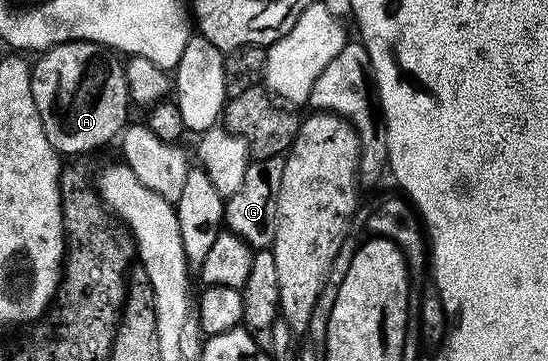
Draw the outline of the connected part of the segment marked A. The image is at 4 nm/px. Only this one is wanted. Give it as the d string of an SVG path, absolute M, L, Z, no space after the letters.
M62 43L42 52L31 69L33 101L41 113L41 125L49 145L60 156L83 155L94 147L103 147L128 126L126 73L116 52L100 43Z

